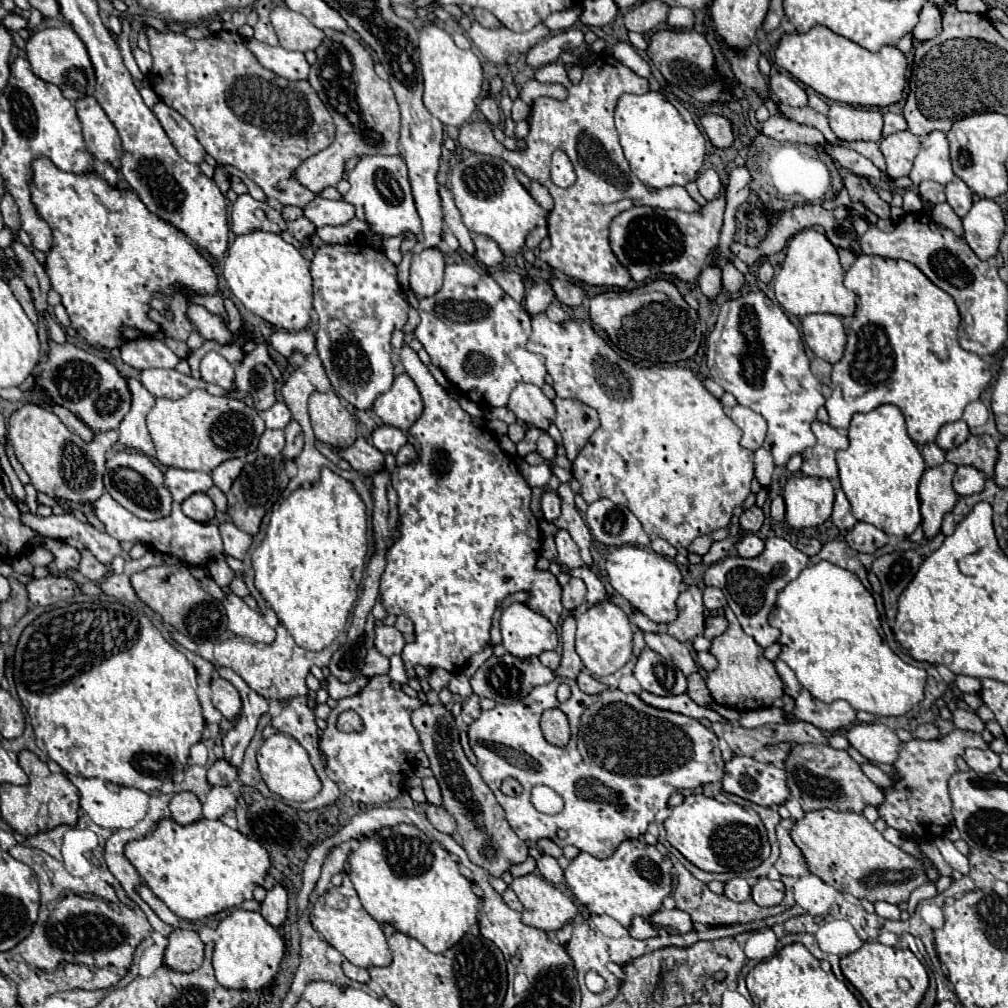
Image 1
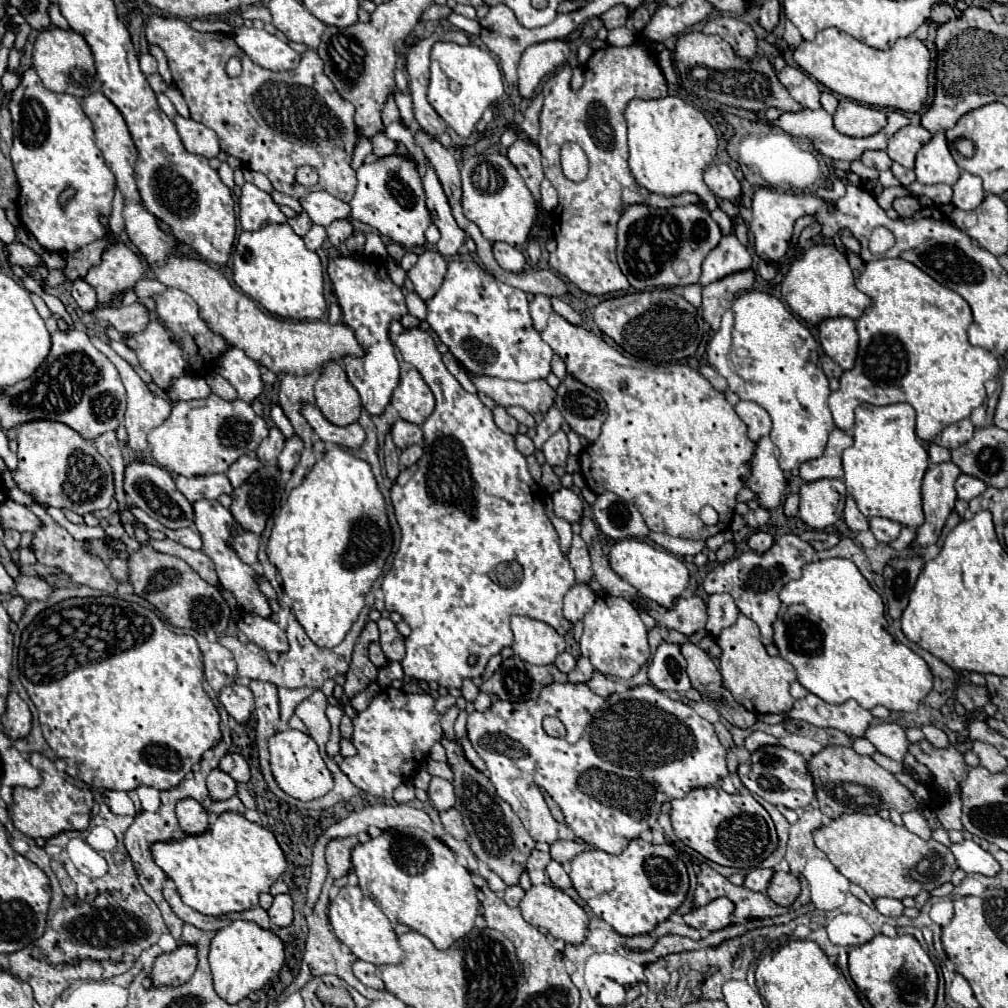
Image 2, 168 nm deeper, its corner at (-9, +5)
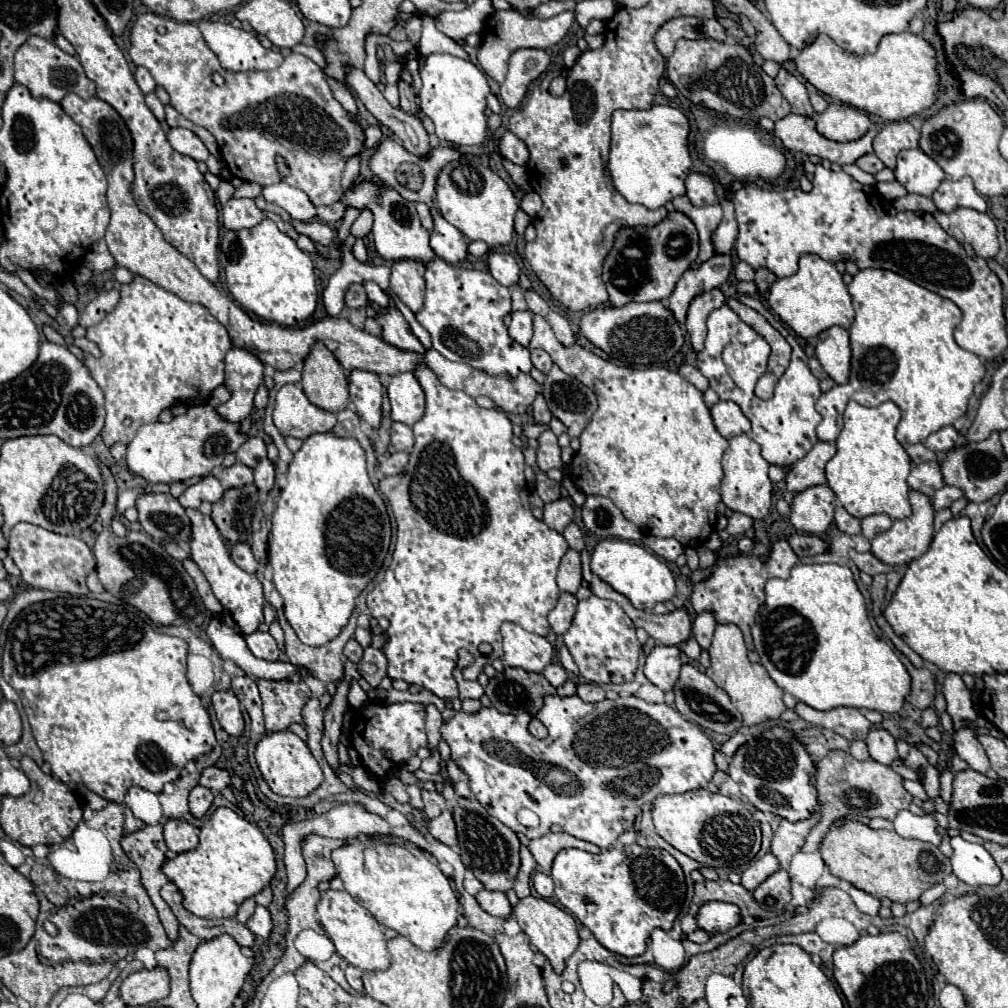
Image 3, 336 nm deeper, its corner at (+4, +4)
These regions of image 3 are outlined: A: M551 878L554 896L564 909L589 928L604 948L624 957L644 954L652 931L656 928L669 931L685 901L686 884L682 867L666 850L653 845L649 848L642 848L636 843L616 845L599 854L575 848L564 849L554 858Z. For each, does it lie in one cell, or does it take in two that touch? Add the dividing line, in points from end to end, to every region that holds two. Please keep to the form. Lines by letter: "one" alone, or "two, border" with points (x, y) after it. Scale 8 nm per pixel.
A: one

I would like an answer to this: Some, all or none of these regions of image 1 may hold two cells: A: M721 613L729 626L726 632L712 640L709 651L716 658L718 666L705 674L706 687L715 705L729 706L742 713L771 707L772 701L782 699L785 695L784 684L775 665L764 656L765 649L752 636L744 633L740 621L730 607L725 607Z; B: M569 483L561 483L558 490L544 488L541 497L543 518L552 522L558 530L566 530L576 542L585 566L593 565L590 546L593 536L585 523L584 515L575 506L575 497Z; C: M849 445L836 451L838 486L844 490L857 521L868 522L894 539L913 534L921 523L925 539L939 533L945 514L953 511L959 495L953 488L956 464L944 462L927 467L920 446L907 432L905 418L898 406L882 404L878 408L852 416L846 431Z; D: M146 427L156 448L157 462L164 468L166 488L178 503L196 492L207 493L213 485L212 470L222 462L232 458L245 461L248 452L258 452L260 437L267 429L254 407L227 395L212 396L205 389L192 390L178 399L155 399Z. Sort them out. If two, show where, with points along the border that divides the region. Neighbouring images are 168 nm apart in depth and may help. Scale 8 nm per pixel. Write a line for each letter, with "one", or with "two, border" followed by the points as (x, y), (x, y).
A: one
B: two, border (555, 491), (560, 500), (560, 512), (552, 522)
C: two, border (927, 467), (919, 479), (917, 487), (921, 523)
D: two, border (164, 468), (173, 466), (210, 473)

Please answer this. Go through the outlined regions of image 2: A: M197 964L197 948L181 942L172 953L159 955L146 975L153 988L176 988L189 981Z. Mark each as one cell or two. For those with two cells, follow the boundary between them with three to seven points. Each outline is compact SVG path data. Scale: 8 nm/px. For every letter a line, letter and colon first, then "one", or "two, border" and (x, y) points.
A: one

